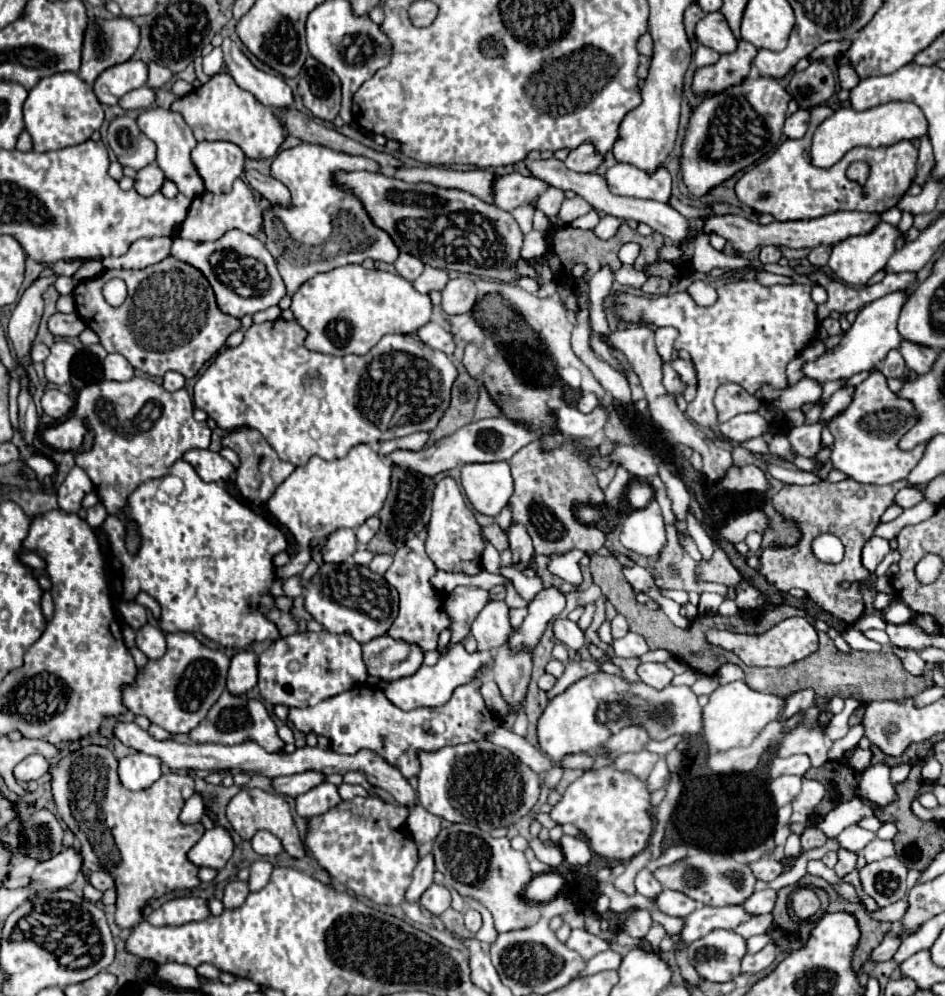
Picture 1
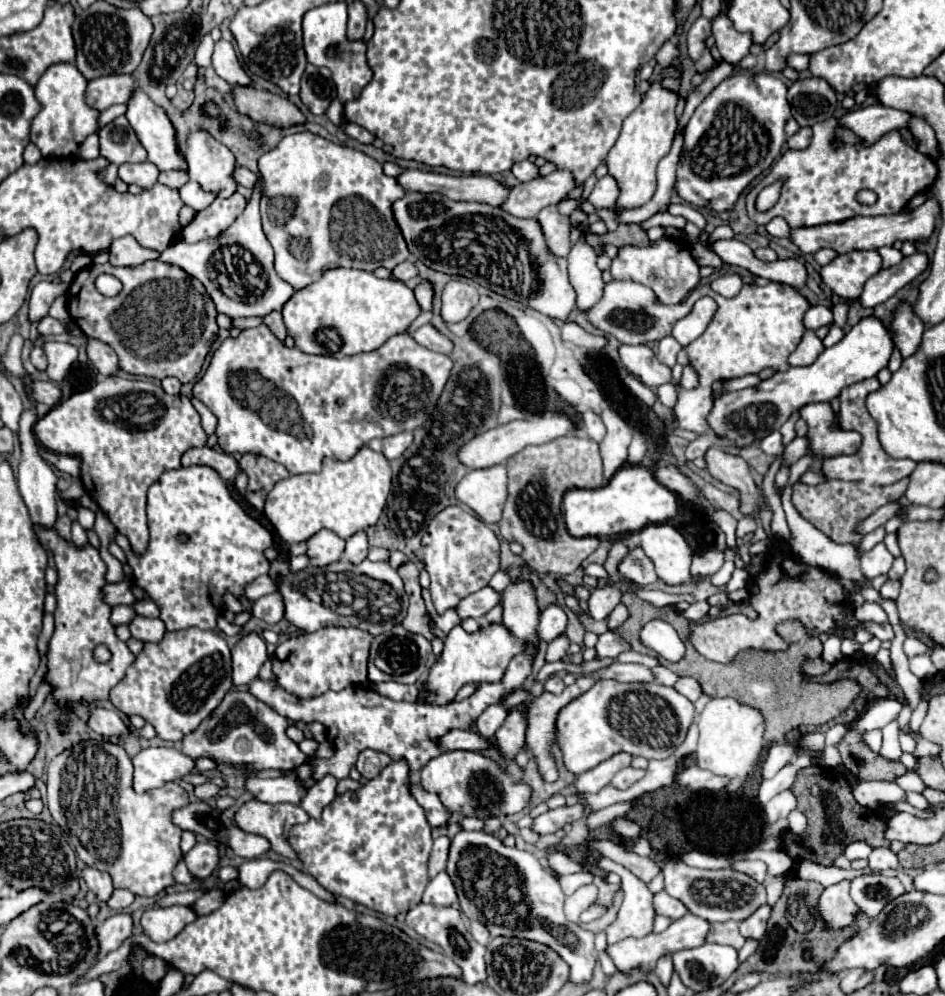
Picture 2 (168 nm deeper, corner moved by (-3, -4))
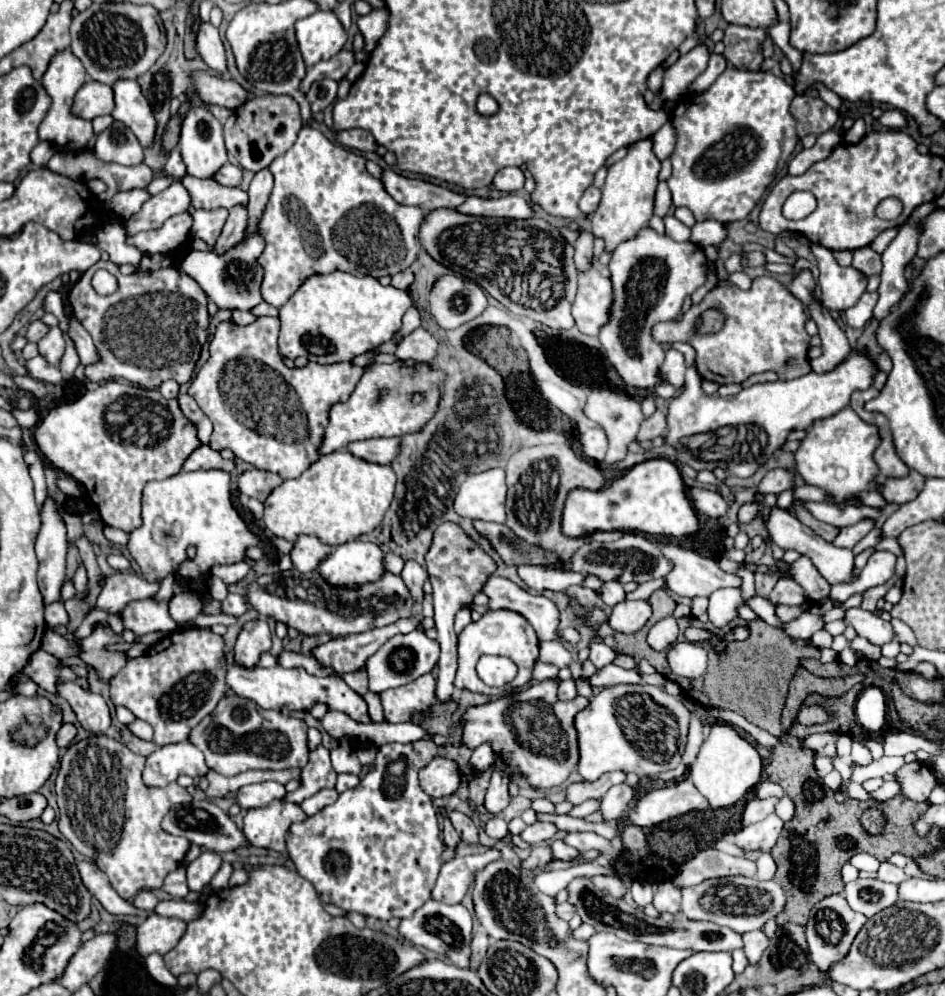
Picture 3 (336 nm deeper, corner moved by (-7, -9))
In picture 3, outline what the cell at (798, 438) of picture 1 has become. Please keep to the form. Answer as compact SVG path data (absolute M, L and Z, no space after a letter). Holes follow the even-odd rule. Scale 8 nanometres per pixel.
M772 469L758 485L758 493L782 493L794 487L794 473L788 469Z

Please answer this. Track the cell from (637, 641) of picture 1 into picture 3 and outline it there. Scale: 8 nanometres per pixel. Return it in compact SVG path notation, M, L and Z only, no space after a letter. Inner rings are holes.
M592 641L590 643L590 661L596 665L596 669L602 669L604 665L612 663L616 659L616 651L610 649L606 643L602 641Z

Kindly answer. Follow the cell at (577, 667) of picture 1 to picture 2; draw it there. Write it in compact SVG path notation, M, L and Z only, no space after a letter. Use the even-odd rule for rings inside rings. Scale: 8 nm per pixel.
M578 676L576 684L568 686L562 694L550 694L550 692L542 692L540 696L532 696L528 698L522 706L512 706L508 708L510 710L522 710L524 718L526 718L526 748L528 752L534 756L536 764L538 764L538 772L540 776L546 780L546 782L556 782L558 780L558 768L556 768L556 760L554 760L554 754L552 754L552 746L556 742L556 718L558 718L558 712L570 704L574 698L578 698L580 694L584 694L586 690L590 690L594 684L594 678L590 676Z

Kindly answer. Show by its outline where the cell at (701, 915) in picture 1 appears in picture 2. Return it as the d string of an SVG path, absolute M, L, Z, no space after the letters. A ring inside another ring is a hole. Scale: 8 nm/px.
M686 914L686 916L678 918L678 920L674 920L674 922L672 922L664 932L660 932L660 934L650 932L650 934L646 934L644 938L626 938L626 940L622 940L622 942L610 944L610 946L606 948L606 952L608 952L608 956L612 958L612 962L616 964L618 972L622 972L622 974L628 974L628 972L634 970L634 968L638 968L638 970L642 970L642 972L652 972L652 970L656 968L656 960L658 960L658 958L668 956L668 954L672 956L674 952L684 950L684 948L702 946L702 944L706 942L706 930L710 930L710 926L708 926L706 920L702 920L702 918L694 916L694 914Z

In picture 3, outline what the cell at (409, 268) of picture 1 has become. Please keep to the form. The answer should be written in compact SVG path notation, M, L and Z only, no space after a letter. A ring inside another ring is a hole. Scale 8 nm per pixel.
M410 269L400 271L392 277L392 287L396 287L396 289L408 289L412 283L414 283L414 273Z

